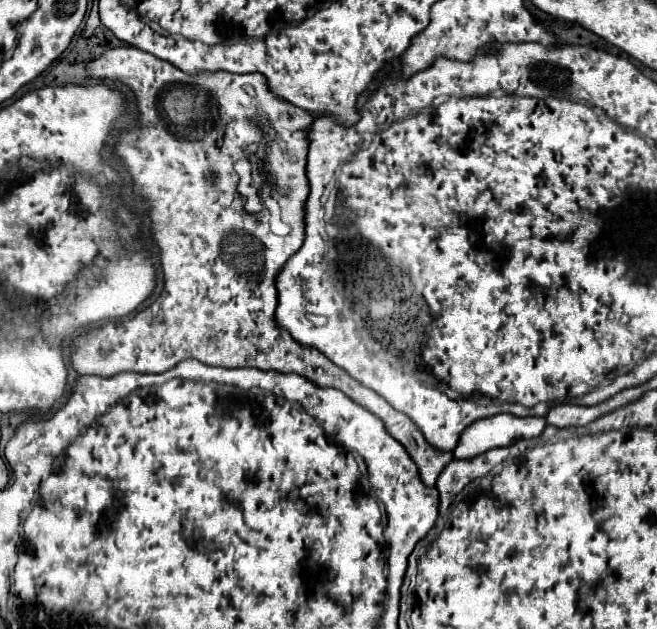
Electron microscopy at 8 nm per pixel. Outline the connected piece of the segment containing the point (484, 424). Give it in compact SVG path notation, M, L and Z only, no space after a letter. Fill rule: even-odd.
M508 413L486 417L470 425L470 429L466 429L466 433L460 437L454 449L454 457L468 459L494 447L512 445L522 437L538 437L544 431L544 427L544 417L516 417Z

